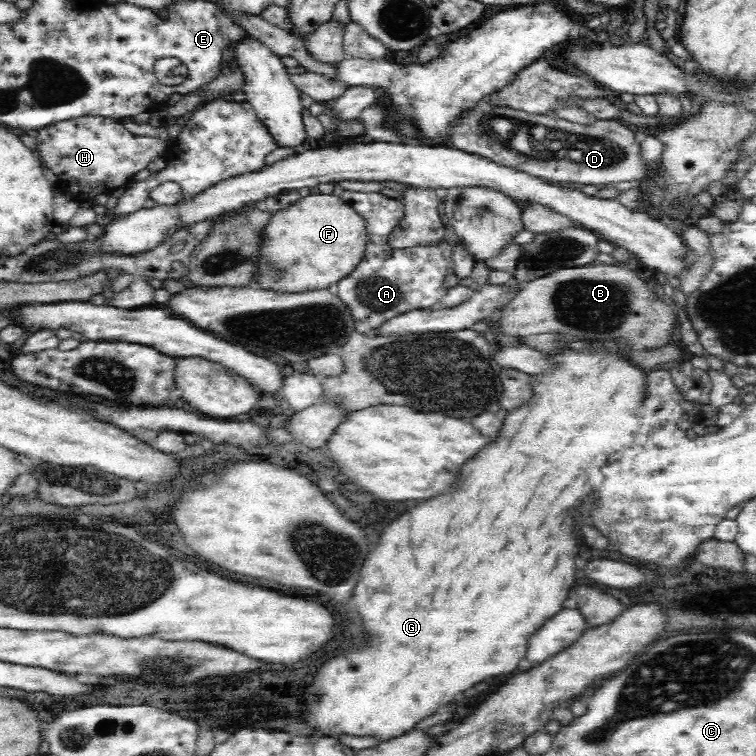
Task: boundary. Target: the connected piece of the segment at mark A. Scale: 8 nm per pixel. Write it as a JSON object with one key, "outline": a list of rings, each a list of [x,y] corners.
{"outline":[[[345,190],[341,197],[344,202],[348,203],[348,206],[352,206],[364,218],[369,230],[364,258],[352,274],[336,284],[338,287],[336,293],[351,307],[352,314],[355,315],[357,332],[366,335],[377,334],[377,330],[380,330],[383,324],[390,321],[391,318],[411,310],[430,308],[432,304],[438,302],[446,294],[445,286],[442,284],[444,277],[454,274],[452,261],[450,261],[450,249],[446,246],[446,241],[431,248],[419,248],[416,246],[396,249],[390,245],[389,234],[399,226],[404,218],[404,200],[388,197],[380,192],[366,193],[349,190]]]}

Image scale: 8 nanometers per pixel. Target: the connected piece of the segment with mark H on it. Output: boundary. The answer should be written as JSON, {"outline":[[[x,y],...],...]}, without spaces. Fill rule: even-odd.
{"outline":[[[80,117],[70,121],[58,122],[38,131],[36,137],[41,160],[59,179],[58,191],[79,203],[92,201],[94,196],[111,193],[124,182],[132,181],[134,175],[144,169],[151,160],[164,156],[170,140],[164,137],[132,134],[123,128],[120,121],[102,117]]]}

